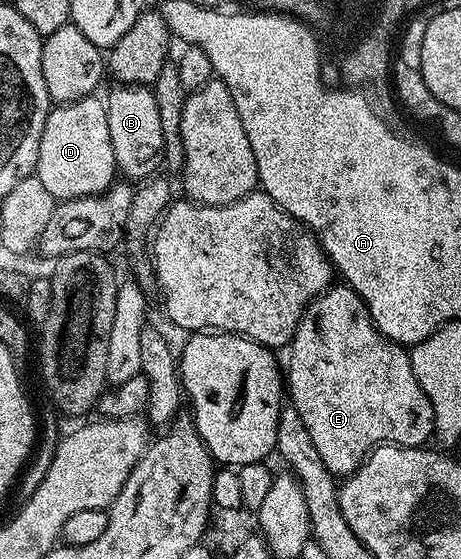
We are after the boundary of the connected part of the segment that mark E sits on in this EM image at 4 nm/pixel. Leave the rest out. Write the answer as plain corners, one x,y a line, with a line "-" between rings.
339,283
339,286
337,285
328,288
327,292
319,294
308,305
302,319
299,320
295,338
291,340
289,346
291,358
288,359
287,365
285,361
285,385
289,390
290,404
297,411
297,415
301,415
301,423
305,423
305,431
309,431
309,439
313,439
313,447
317,447
317,455
323,457
324,465
332,474
350,475
363,464
367,454
376,445
386,442
388,439
415,439
411,437
427,436
430,438
435,431
435,416
421,383
417,383
417,375
413,375
410,352
404,346
395,344
387,337
382,337
377,331
377,327
371,322
371,316
367,308
363,306
363,300
353,290
348,289
346,284

